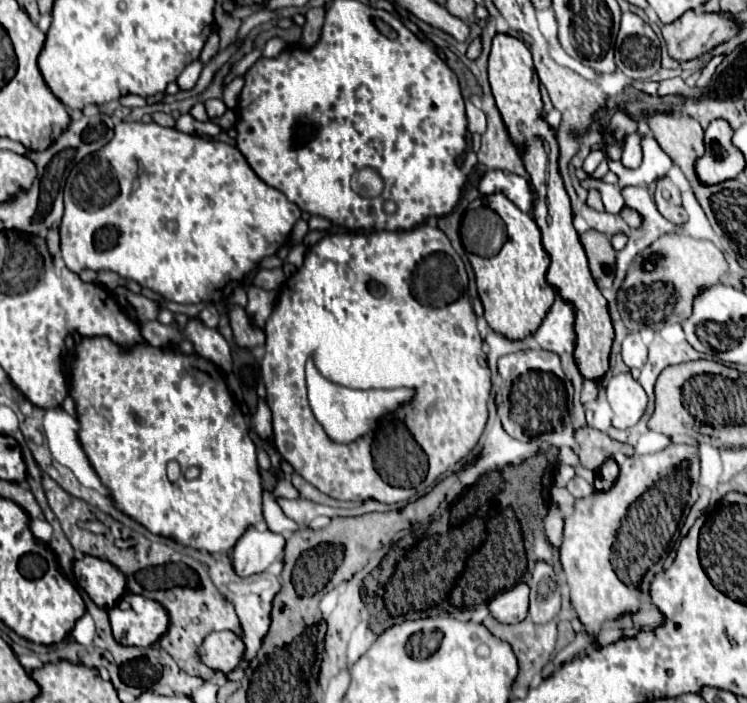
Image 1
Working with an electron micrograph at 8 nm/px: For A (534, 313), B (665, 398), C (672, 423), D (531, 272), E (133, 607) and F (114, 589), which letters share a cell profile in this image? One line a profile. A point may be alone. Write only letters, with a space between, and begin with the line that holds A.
A D
B C
E
F

